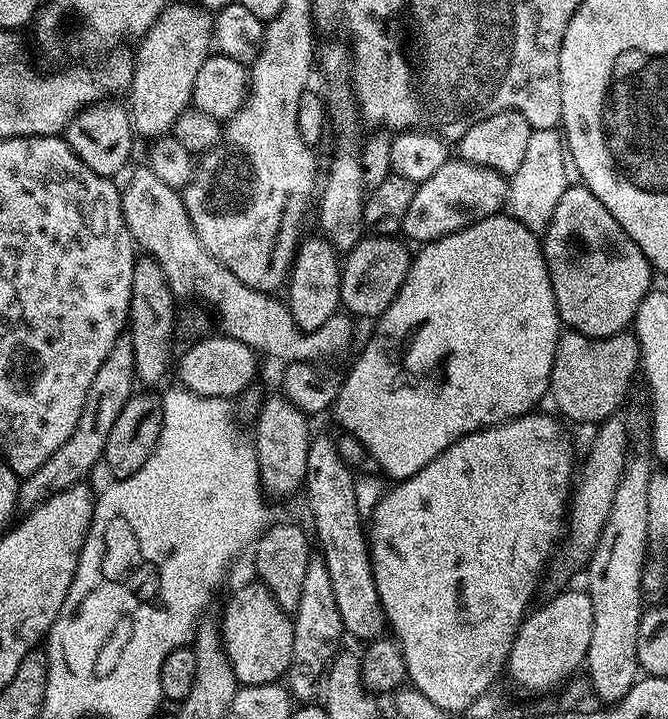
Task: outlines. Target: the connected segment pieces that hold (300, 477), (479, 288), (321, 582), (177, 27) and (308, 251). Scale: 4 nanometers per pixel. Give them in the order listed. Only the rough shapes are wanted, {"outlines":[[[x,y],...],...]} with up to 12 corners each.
{"outlines":[[[283,394],[255,413],[260,487],[298,492],[309,417]],[[430,241],[334,405],[392,482],[549,395],[541,241]],[[309,559],[284,680],[311,701],[346,633],[323,559]],[[170,2],[139,37],[126,107],[169,135],[213,51],[213,13]],[[303,241],[286,281],[293,325],[318,330],[341,311],[341,257]]]}

